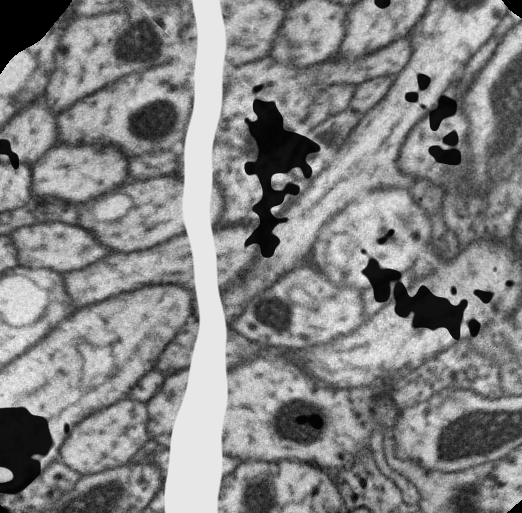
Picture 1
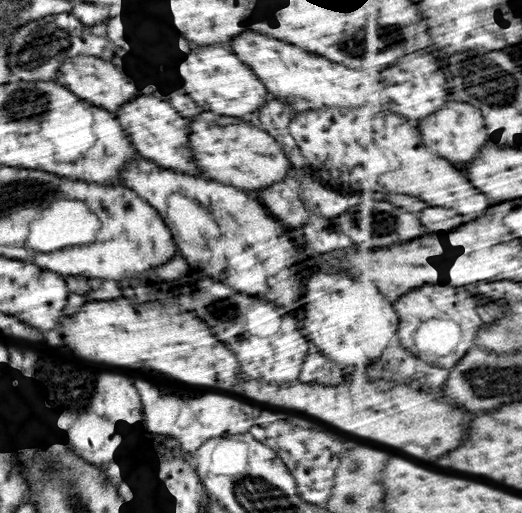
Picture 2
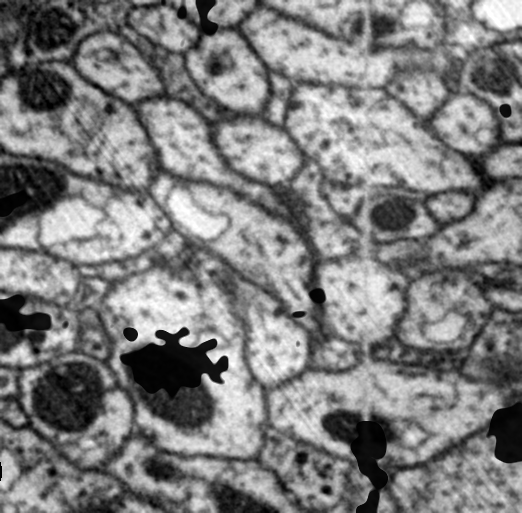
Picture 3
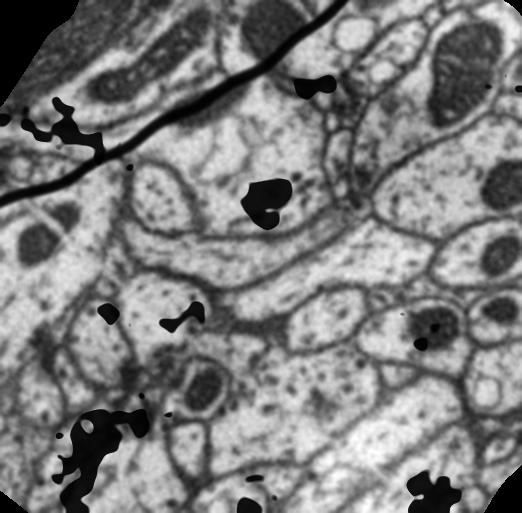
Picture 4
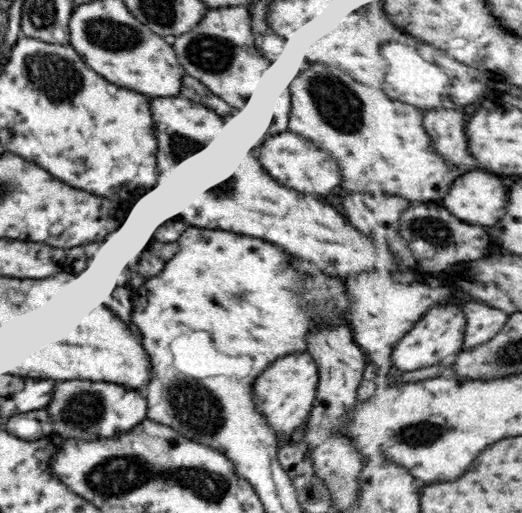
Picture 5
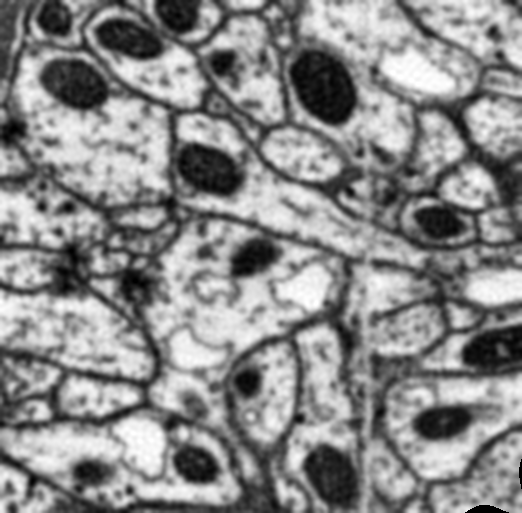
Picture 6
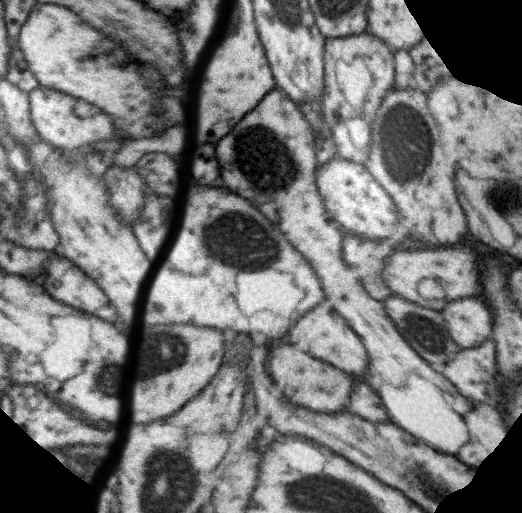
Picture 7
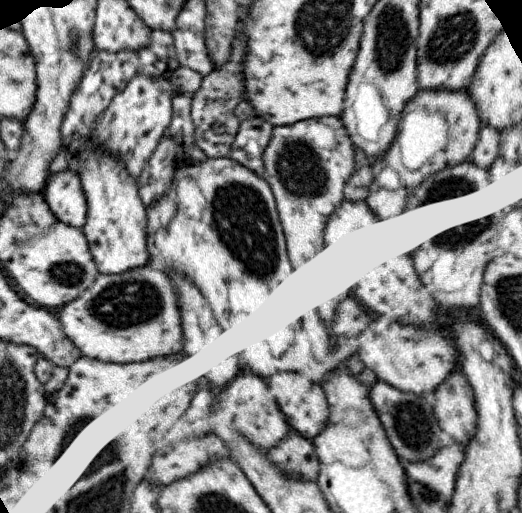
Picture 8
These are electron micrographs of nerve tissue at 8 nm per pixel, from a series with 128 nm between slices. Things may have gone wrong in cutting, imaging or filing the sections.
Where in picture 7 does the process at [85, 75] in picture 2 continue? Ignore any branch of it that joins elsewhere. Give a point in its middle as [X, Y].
[282, 14]

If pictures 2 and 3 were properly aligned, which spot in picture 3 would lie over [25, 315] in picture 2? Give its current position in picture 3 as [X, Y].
[41, 304]

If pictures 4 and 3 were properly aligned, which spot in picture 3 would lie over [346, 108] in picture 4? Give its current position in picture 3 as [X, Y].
[96, 274]

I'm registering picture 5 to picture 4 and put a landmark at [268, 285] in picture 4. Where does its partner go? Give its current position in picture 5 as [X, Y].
[294, 237]

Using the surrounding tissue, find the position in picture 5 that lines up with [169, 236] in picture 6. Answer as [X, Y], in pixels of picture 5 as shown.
[180, 247]

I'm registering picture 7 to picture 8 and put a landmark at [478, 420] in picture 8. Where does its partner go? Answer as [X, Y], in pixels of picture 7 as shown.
[496, 320]

